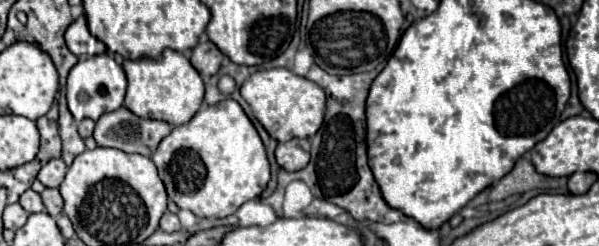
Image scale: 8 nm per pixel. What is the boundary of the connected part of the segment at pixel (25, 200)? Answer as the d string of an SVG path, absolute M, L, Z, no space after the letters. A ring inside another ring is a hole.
M26 190L26 192L20 196L20 206L22 206L26 212L42 212L42 210L44 210L44 204L42 204L40 194L36 194L34 190Z

